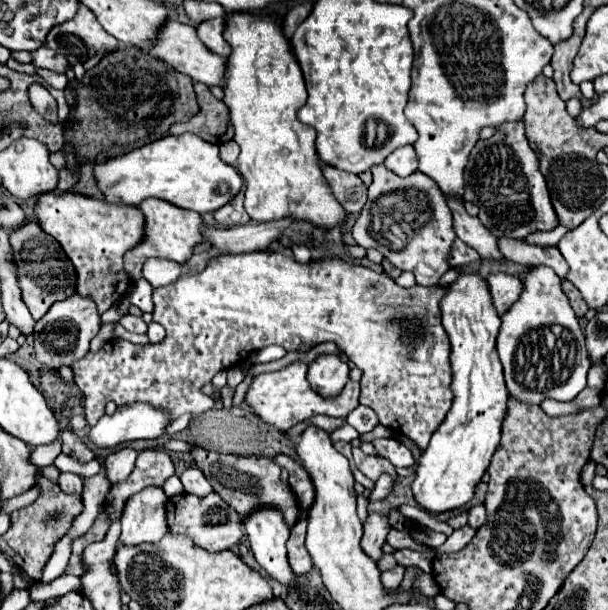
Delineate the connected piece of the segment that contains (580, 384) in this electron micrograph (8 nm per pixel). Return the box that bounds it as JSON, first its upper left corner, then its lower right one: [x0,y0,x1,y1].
[496,265,592,405]

